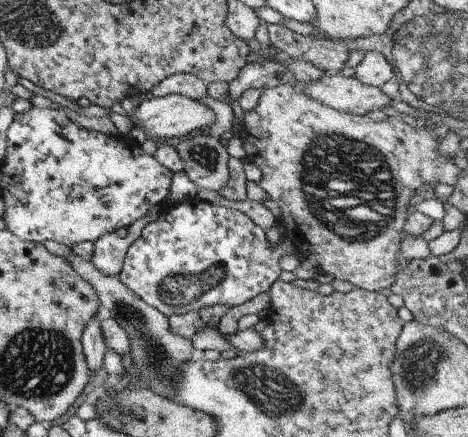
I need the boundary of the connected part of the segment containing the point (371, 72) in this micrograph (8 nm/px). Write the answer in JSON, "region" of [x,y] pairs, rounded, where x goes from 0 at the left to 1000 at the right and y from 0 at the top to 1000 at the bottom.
{"region":[[[806,114],[782,117],[776,133],[756,151],[754,176],[780,195],[810,201],[838,178],[838,153]]]}

